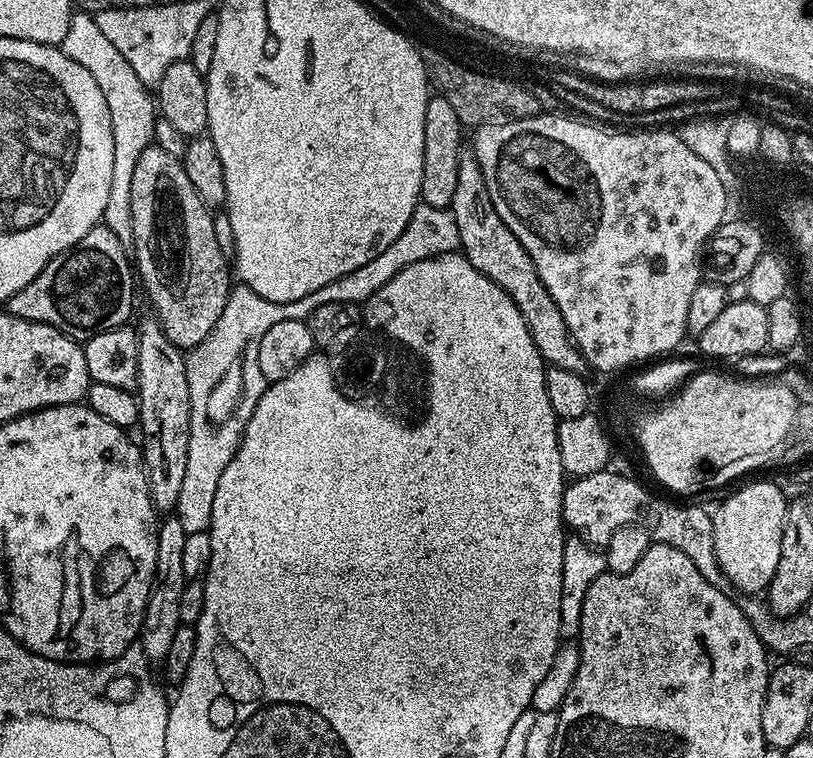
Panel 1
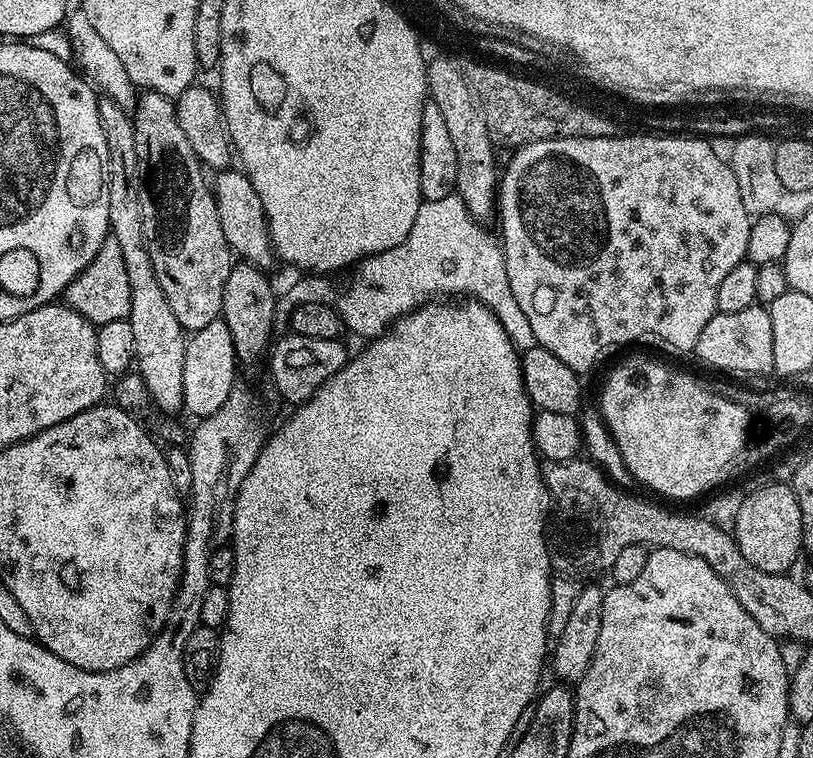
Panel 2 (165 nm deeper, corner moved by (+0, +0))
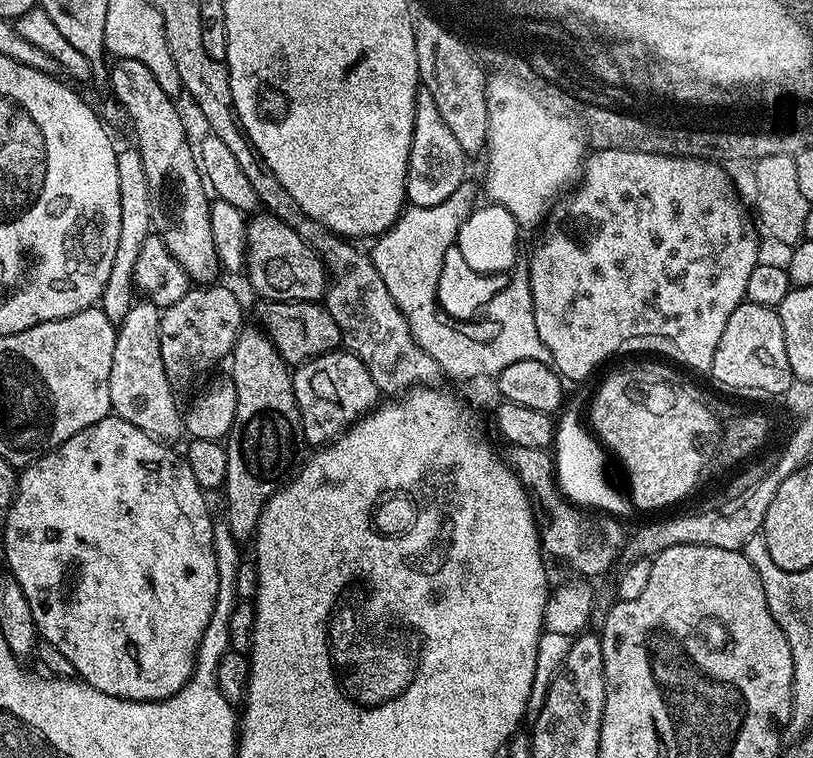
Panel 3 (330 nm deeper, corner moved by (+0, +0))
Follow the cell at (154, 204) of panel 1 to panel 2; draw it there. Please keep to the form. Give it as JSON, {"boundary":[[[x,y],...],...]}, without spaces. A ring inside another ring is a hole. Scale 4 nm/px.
{"boundary":[[[141,91],[131,119],[134,146],[138,146],[138,202],[142,202],[144,243],[154,274],[158,274],[158,282],[166,294],[166,302],[170,302],[170,310],[174,310],[174,318],[178,318],[185,333],[193,334],[210,322],[221,319],[222,294],[226,290],[226,278],[230,278],[234,253],[228,247],[226,234],[222,234],[216,198],[212,195],[209,181],[204,181],[205,169],[194,150],[190,150],[190,142],[186,142],[182,126],[178,126],[175,103],[157,92]]]}

